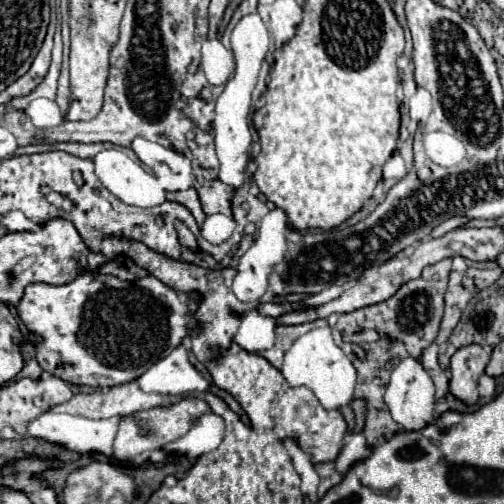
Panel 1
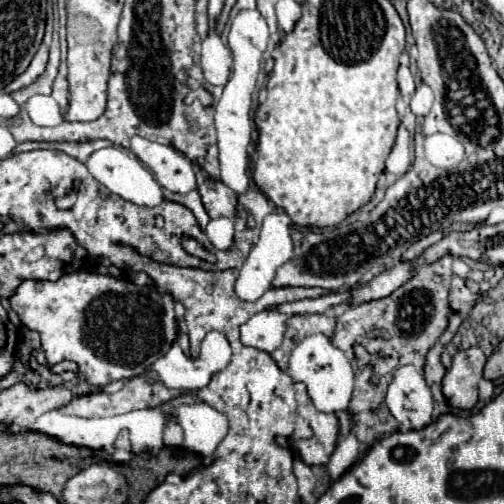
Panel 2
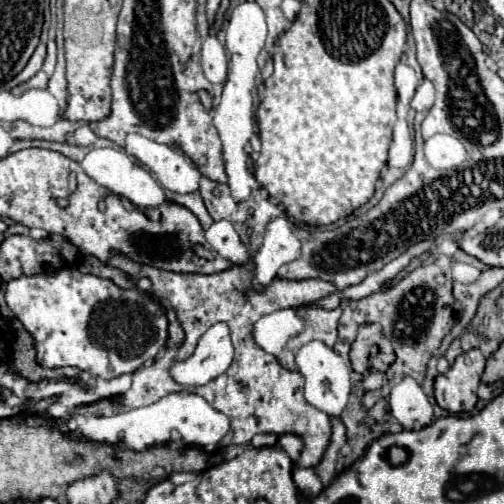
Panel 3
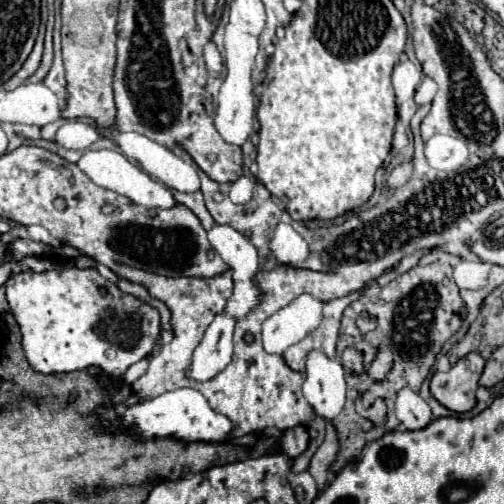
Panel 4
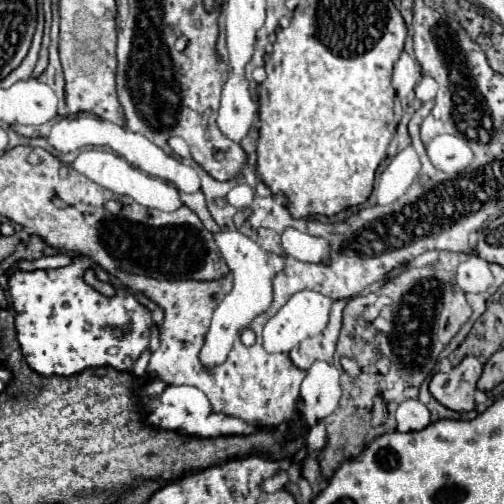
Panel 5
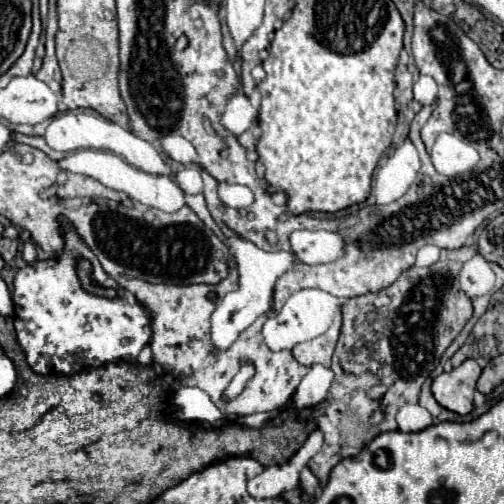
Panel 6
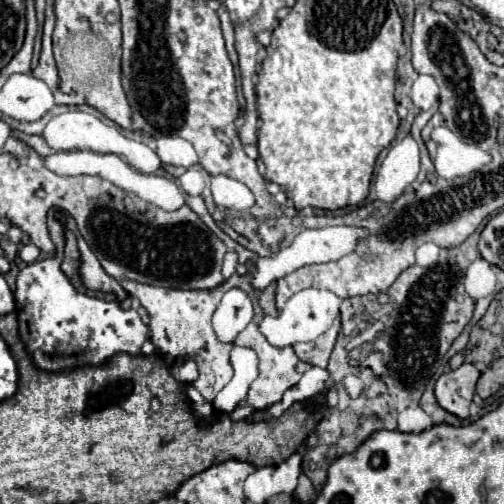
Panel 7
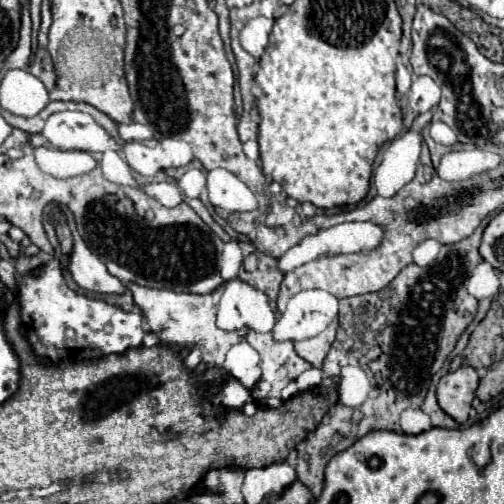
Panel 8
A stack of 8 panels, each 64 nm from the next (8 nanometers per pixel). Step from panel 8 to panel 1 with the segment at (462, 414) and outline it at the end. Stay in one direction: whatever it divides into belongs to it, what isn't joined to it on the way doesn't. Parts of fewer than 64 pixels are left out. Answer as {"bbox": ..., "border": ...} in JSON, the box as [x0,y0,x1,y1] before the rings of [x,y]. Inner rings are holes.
{"bbox":[448,344,490,406],"border":[[[478,344],[460,348],[452,356],[450,364],[450,382],[448,382],[450,394],[468,406],[476,404],[478,400],[476,384],[478,378],[484,374],[488,360],[490,360],[488,352]]]}

